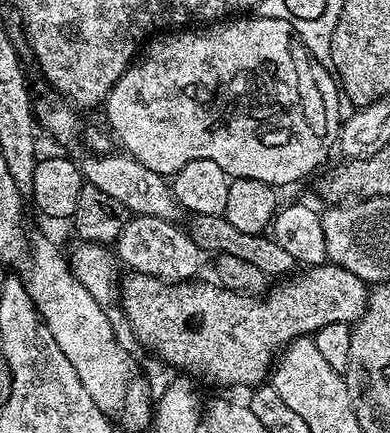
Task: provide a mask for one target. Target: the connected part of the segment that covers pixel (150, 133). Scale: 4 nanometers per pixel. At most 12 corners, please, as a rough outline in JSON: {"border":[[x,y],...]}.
{"border":[[288,19],[150,38],[103,104],[147,169],[277,189],[339,84]]}

